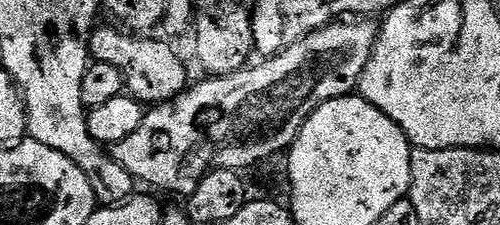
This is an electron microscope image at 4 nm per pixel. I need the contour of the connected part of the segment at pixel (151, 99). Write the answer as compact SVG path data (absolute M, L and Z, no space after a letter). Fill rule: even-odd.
M95 27L90 33L90 55L97 63L111 64L120 70L125 91L140 101L143 106L164 104L173 100L181 92L186 91L186 68L180 57L174 53L174 48L165 39L150 40L146 34L131 34L121 27Z

